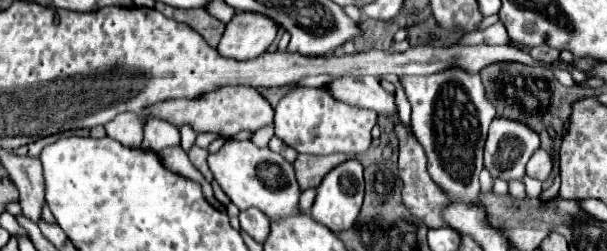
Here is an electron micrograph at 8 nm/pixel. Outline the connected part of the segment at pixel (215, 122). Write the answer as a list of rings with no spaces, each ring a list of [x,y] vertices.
[[[222,86],[214,92],[208,92],[204,96],[192,98],[192,100],[168,100],[168,102],[160,102],[156,106],[150,106],[144,110],[142,120],[148,116],[160,116],[172,124],[176,124],[178,128],[182,124],[190,124],[196,132],[220,132],[226,136],[232,136],[240,130],[250,130],[256,132],[264,126],[272,124],[272,116],[274,116],[274,108],[268,104],[268,100],[258,92],[258,88],[252,86]]]

